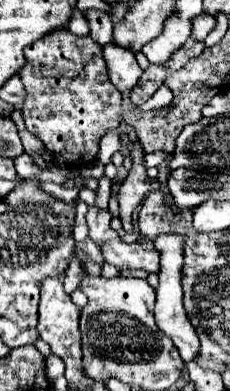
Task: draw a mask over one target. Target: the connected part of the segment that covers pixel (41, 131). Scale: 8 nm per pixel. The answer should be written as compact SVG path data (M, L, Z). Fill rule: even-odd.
M54 28L54 32L48 32L46 36L42 36L42 40L26 46L24 48L24 56L26 56L26 64L22 66L22 70L18 72L18 76L22 78L22 84L26 88L26 100L22 104L22 116L24 116L26 129L42 140L42 144L54 154L56 162L60 162L60 164L66 164L66 166L84 166L84 164L92 162L98 156L98 144L100 144L102 136L110 128L120 126L120 122L122 122L122 96L120 96L118 88L114 88L114 84L110 84L110 78L108 78L108 72L106 72L106 62L102 58L100 44L94 42L90 36L76 36L76 34L68 32L68 28Z

